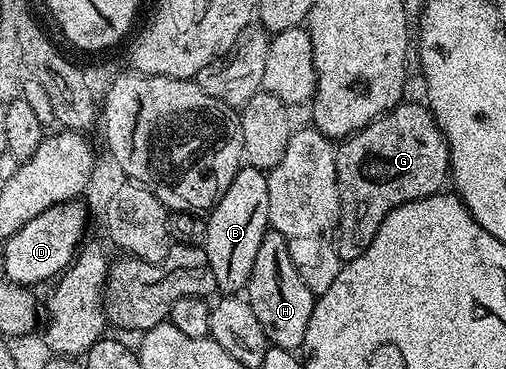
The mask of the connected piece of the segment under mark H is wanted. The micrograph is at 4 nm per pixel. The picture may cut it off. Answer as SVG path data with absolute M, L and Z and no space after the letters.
M268 231L261 239L257 259L253 259L253 271L245 290L245 299L253 307L253 315L257 315L257 323L261 323L268 342L282 349L302 350L315 298L316 294L305 287L305 279L297 275L297 267L293 267L293 259L289 259L289 247L285 247L285 239L280 233Z

